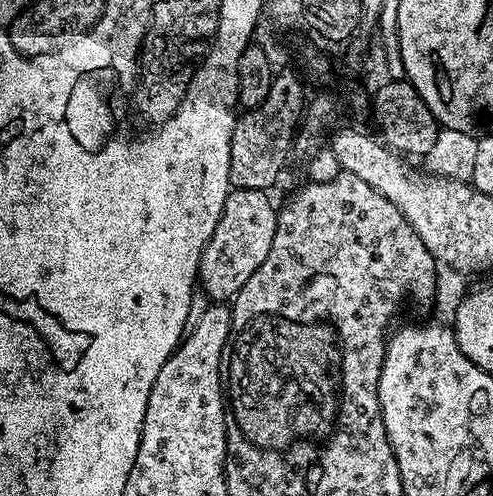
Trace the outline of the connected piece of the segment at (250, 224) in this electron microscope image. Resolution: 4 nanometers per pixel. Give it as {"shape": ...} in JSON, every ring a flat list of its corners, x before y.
{"shape":[[230,189,219,216,219,224,215,224,215,232,211,232,203,248,197,269,200,289,205,289,206,296,214,303,225,304,232,300,239,288,251,280,255,268,267,260,267,252,271,252,271,240,275,240,278,212,278,207,273,206,269,197,264,190]]}

